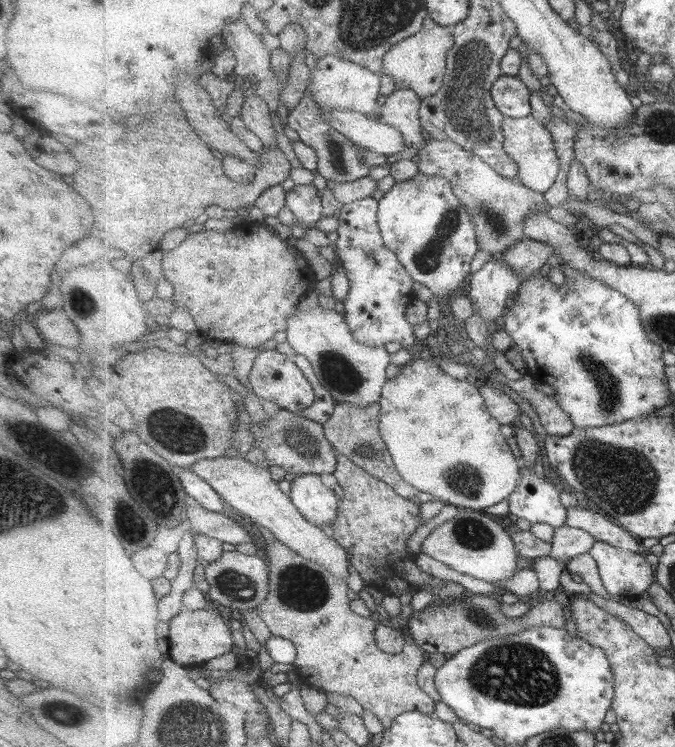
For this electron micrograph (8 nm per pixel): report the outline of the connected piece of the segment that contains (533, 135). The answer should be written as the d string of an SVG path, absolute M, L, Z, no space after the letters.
M531 116L525 118L504 117L504 149L517 161L520 168L518 181L535 192L545 194L551 190L560 174L560 158L557 156L551 131L541 121Z

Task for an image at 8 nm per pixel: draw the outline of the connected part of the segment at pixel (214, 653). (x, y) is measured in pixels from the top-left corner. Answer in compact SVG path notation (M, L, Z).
M207 608L197 611L184 609L175 618L172 618L169 624L171 624L170 656L173 661L185 668L202 666L209 660L230 653L235 646L232 632L234 624L227 621L227 618L221 616L215 609Z

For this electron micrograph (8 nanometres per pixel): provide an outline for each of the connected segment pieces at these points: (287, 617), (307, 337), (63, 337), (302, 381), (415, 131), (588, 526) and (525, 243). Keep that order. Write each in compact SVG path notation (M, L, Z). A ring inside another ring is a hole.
M276 537L266 543L261 554L269 564L270 592L265 603L257 608L257 614L273 635L291 640L297 646L298 655L293 667L302 684L316 686L328 694L352 696L363 709L377 716L385 730L391 728L393 721L404 712L419 711L434 716L436 700L418 683L419 671L427 662L427 653L419 645L407 642L403 652L396 655L383 652L376 641L379 625L376 617L359 616L351 610L350 588L345 579L335 578L323 564L303 558Z
M321 306L310 309L297 309L289 317L287 341L299 355L306 356L316 376L335 401L352 404L357 408L366 408L371 404L380 403L387 380L389 352L383 345L365 345L359 343L345 314L339 314L334 309Z
M60 308L40 311L35 320L35 329L38 338L47 338L59 346L77 346L79 342L77 327Z
M275 348L263 351L257 357L253 371L250 375L250 386L253 391L262 399L271 401L281 409L288 410L291 413L300 414L307 408L313 407L317 401L314 387L304 372L300 370L300 366L293 361L291 357L281 354Z
M395 89L383 104L379 120L397 128L405 137L405 148L421 150L427 145L423 138L423 124L421 124L421 97L411 89Z
M576 507L568 510L568 520L565 523L571 528L580 528L591 533L599 542L605 542L621 549L629 549L636 553L644 553L641 542L627 529L615 520L607 520L605 516Z
M526 237L513 248L501 253L499 259L505 261L523 282L531 273L541 270L543 262L546 263L547 258L553 253L555 253L555 247L551 243Z

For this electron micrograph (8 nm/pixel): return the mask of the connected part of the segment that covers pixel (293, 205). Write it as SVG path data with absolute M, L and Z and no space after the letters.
M313 184L295 185L294 188L287 193L287 207L293 212L294 216L299 220L302 228L305 228L309 242L313 242L315 246L331 246L333 244L325 231L317 228L317 224L323 216L323 202L319 196L319 190Z

